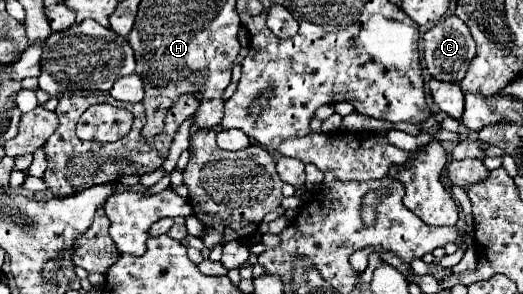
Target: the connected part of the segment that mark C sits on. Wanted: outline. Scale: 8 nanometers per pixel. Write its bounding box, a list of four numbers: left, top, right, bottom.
[422,16,476,84]

